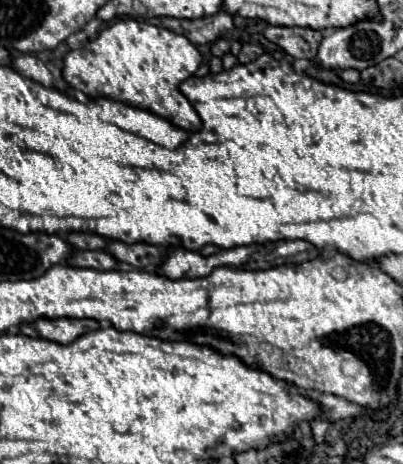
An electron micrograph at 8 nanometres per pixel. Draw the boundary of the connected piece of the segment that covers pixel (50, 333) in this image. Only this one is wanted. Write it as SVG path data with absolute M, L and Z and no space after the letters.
M61 317L59 321L35 321L33 325L39 337L57 343L71 343L79 335L93 331L97 327L99 323L95 319L69 319L69 317Z

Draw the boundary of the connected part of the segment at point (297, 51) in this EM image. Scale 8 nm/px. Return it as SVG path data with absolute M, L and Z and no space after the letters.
M269 25L263 33L269 41L283 47L295 59L315 59L317 47L323 39L321 31L305 27L273 27Z

